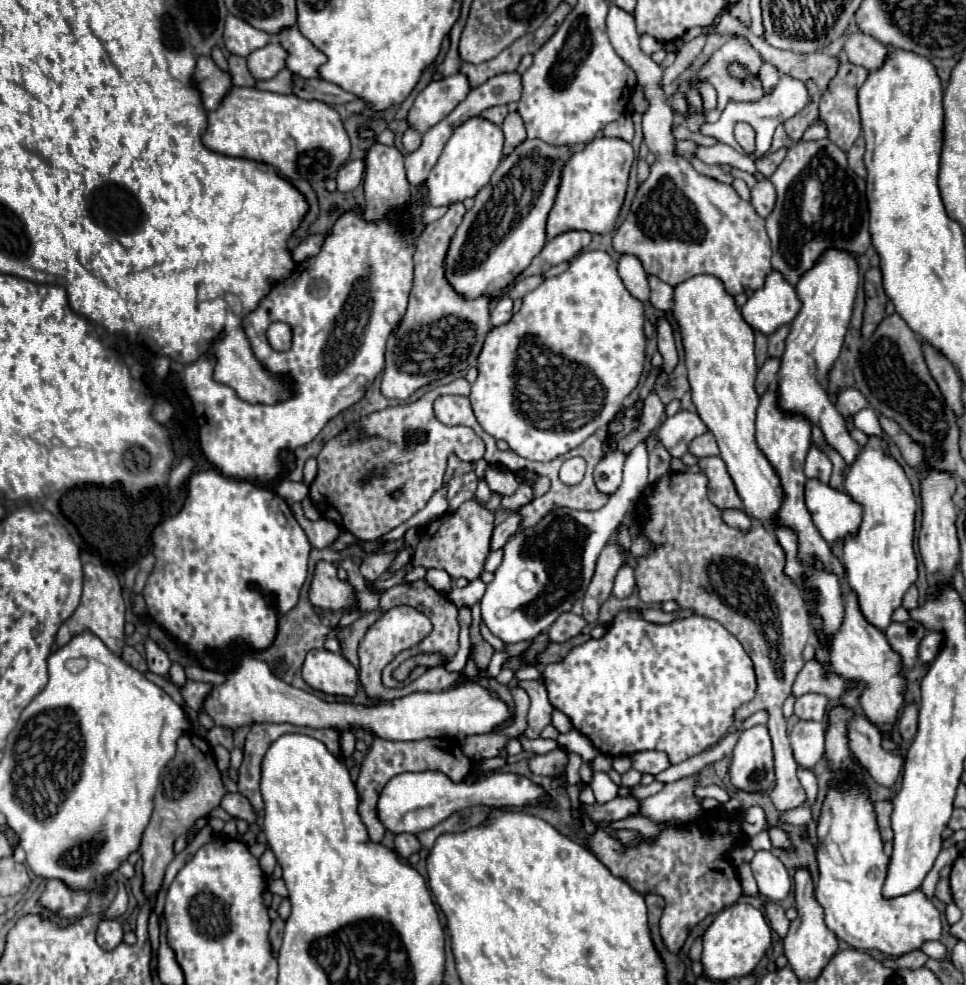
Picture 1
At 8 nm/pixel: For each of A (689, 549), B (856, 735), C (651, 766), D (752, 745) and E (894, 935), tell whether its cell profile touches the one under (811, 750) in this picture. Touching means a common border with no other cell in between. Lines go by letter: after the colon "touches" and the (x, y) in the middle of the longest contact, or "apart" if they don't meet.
A: touches (791, 749)
B: apart
C: apart
D: apart
E: touches (824, 743)

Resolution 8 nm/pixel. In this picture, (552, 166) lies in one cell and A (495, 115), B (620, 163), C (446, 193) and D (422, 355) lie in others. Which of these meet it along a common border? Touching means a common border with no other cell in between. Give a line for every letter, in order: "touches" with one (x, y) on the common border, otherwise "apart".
A: apart
B: touches (555, 196)
C: touches (490, 178)
D: touches (445, 267)

